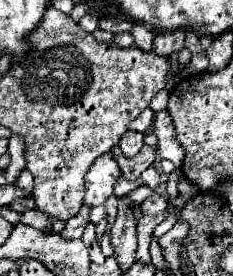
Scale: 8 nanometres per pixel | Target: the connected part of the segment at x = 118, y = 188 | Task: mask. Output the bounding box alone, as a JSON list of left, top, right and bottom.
[114,176,144,198]

